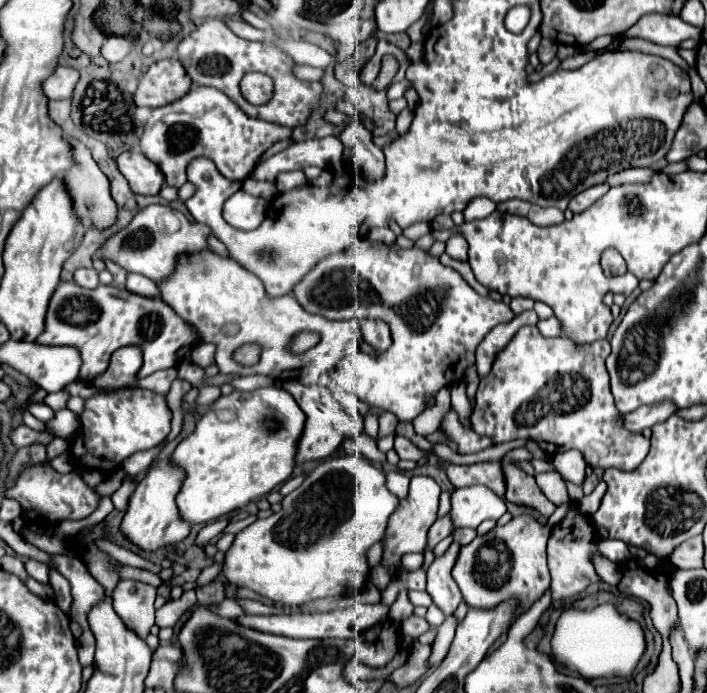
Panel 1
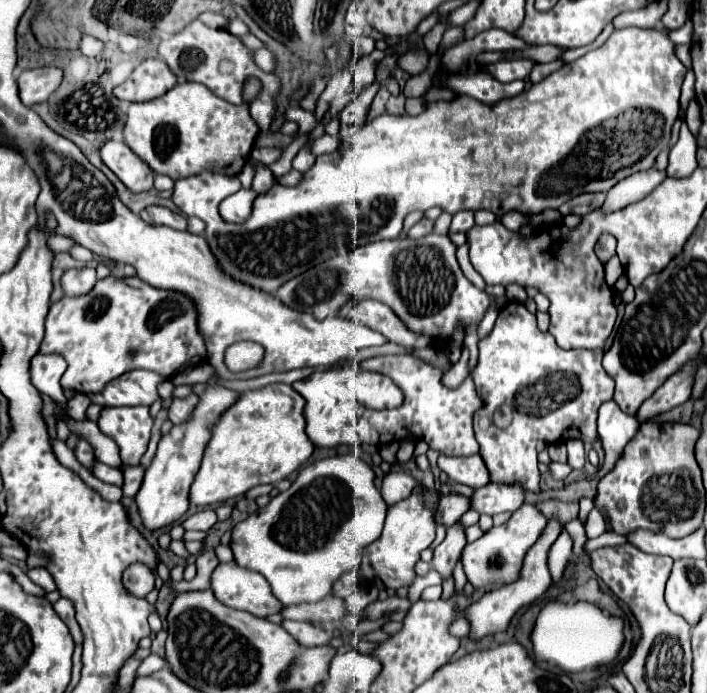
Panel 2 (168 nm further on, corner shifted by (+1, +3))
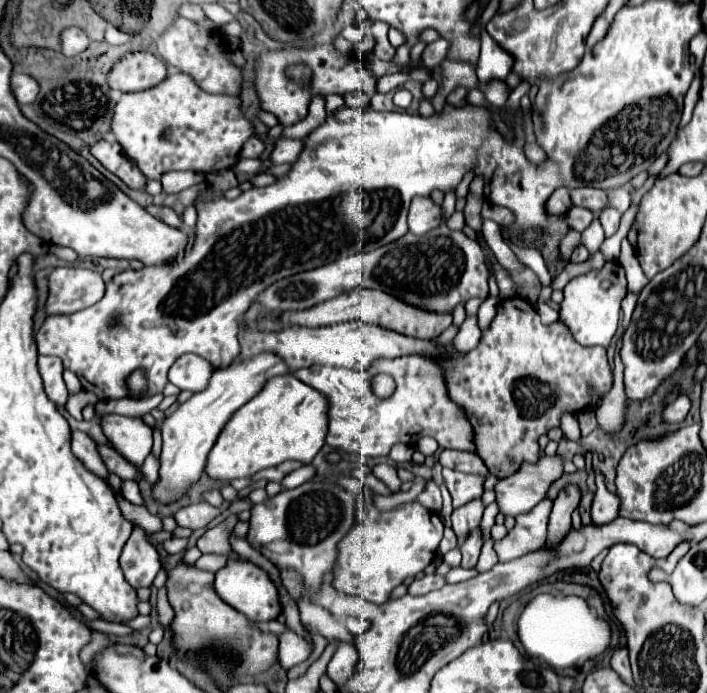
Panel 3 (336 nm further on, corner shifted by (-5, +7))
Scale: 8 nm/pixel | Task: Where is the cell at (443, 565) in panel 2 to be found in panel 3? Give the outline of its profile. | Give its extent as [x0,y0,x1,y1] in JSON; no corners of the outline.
[451,499,485,545]

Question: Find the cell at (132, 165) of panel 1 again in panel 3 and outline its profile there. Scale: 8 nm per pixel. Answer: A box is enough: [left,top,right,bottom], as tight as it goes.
[89,139,145,189]

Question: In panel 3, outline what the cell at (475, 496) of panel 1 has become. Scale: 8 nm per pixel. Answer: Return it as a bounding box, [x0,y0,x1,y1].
[497,455,563,517]

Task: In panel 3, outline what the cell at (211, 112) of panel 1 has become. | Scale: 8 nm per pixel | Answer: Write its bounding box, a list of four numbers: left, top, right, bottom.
[111,73,253,179]

